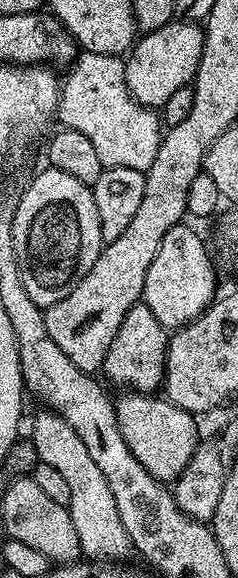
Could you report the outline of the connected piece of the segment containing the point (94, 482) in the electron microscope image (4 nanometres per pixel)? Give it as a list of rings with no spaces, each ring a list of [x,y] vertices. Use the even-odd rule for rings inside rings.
[[[39,409],[31,423],[31,442],[37,449],[39,462],[53,465],[69,485],[67,510],[73,517],[73,529],[77,529],[77,541],[81,541],[81,552],[91,561],[123,561],[133,548],[125,525],[121,525],[121,513],[117,513],[117,501],[105,481],[105,473],[93,462],[93,456],[85,450],[81,437],[60,415],[50,409]]]

